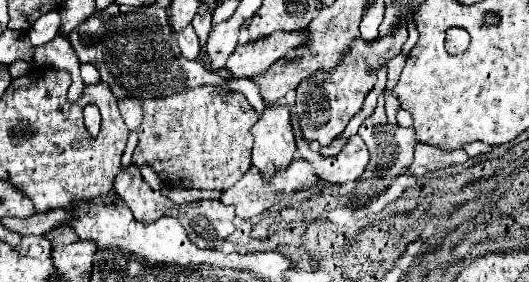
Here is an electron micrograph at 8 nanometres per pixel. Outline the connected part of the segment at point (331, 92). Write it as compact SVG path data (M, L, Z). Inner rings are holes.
M396 26L392 34L366 42L362 36L350 44L350 52L342 58L342 64L334 72L316 72L314 76L302 80L296 90L294 114L302 128L306 140L318 140L322 146L328 146L350 122L350 118L362 108L366 94L376 84L376 72L390 58L400 54L404 40L408 38L406 26Z

